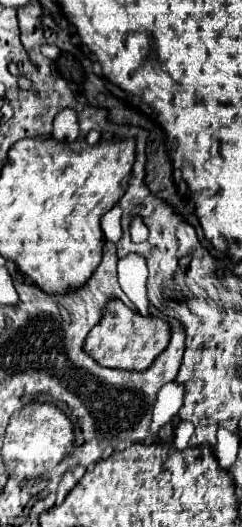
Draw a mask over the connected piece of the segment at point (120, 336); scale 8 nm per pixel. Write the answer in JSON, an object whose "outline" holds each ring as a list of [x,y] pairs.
{"outline":[[[113,297],[105,305],[101,321],[87,335],[85,351],[93,359],[97,359],[99,365],[127,369],[127,371],[143,371],[169,345],[169,339],[171,339],[171,327],[167,321],[151,315],[143,317],[137,311],[129,309],[121,299]]]}

